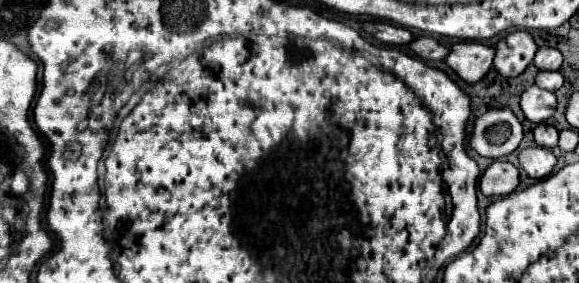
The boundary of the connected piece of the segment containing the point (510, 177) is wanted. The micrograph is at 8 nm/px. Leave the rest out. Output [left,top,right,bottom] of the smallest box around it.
[478,160,518,196]

